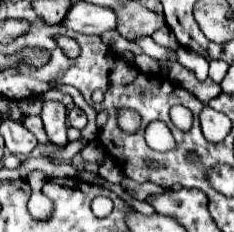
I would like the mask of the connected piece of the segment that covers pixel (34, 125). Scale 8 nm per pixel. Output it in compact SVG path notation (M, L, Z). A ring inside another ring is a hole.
M24 117L22 123L24 123L24 127L26 127L28 131L32 131L32 133L36 135L38 143L48 145L48 135L44 135L44 127L42 127L42 119L40 119L40 117Z

